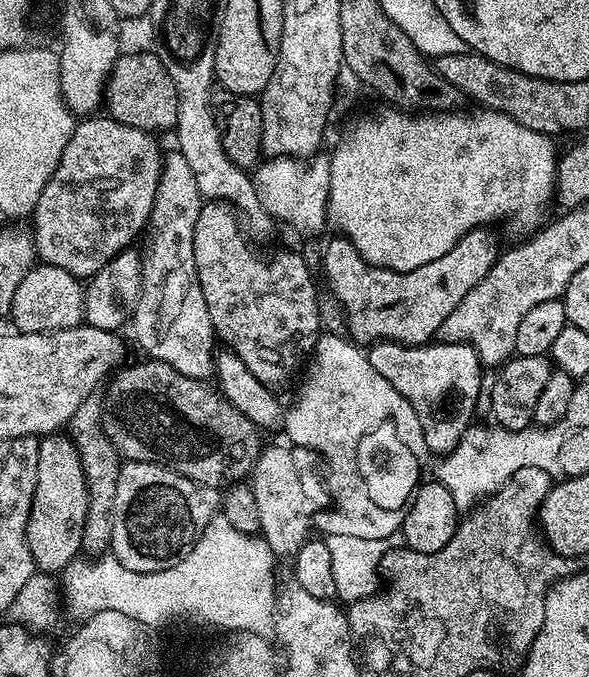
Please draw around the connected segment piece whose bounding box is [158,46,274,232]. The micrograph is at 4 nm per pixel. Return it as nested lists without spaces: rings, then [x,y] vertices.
[[[205,46],[196,60],[179,60],[168,48],[161,47],[158,52],[166,74],[174,82],[174,90],[178,98],[178,118],[174,135],[180,147],[179,159],[190,165],[194,174],[194,182],[198,182],[201,197],[212,202],[223,202],[244,216],[260,232],[271,230],[273,221],[261,206],[253,184],[253,177],[245,169],[238,167],[230,158],[226,158],[226,150],[222,150],[222,142],[218,134],[218,126],[212,117],[212,89],[216,79],[214,70],[214,47]]]

